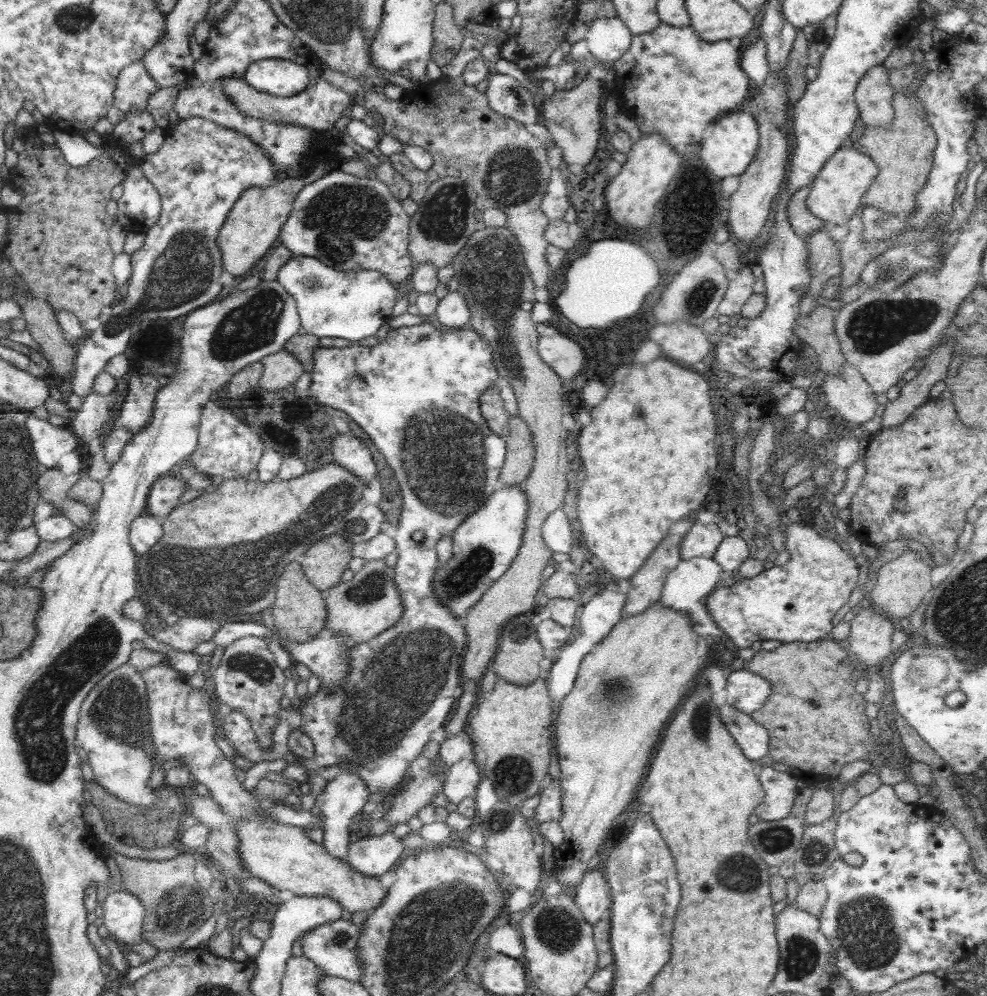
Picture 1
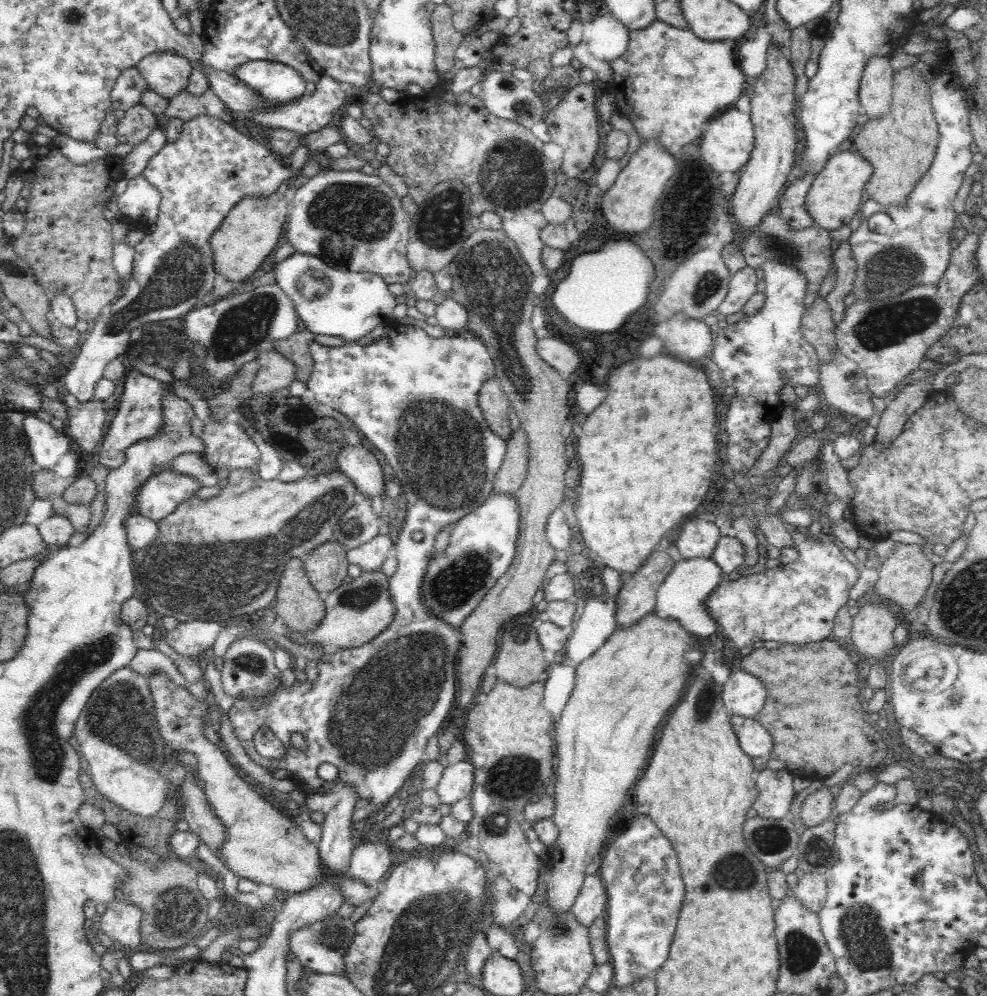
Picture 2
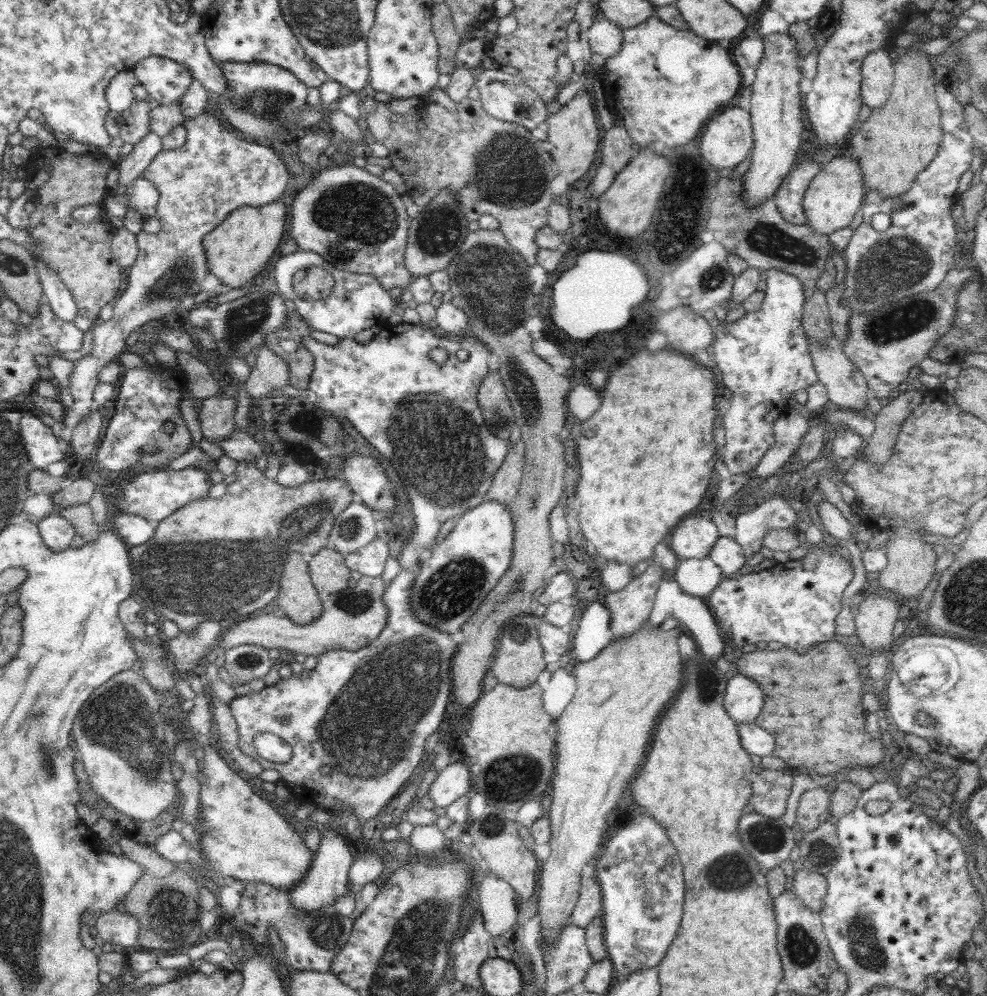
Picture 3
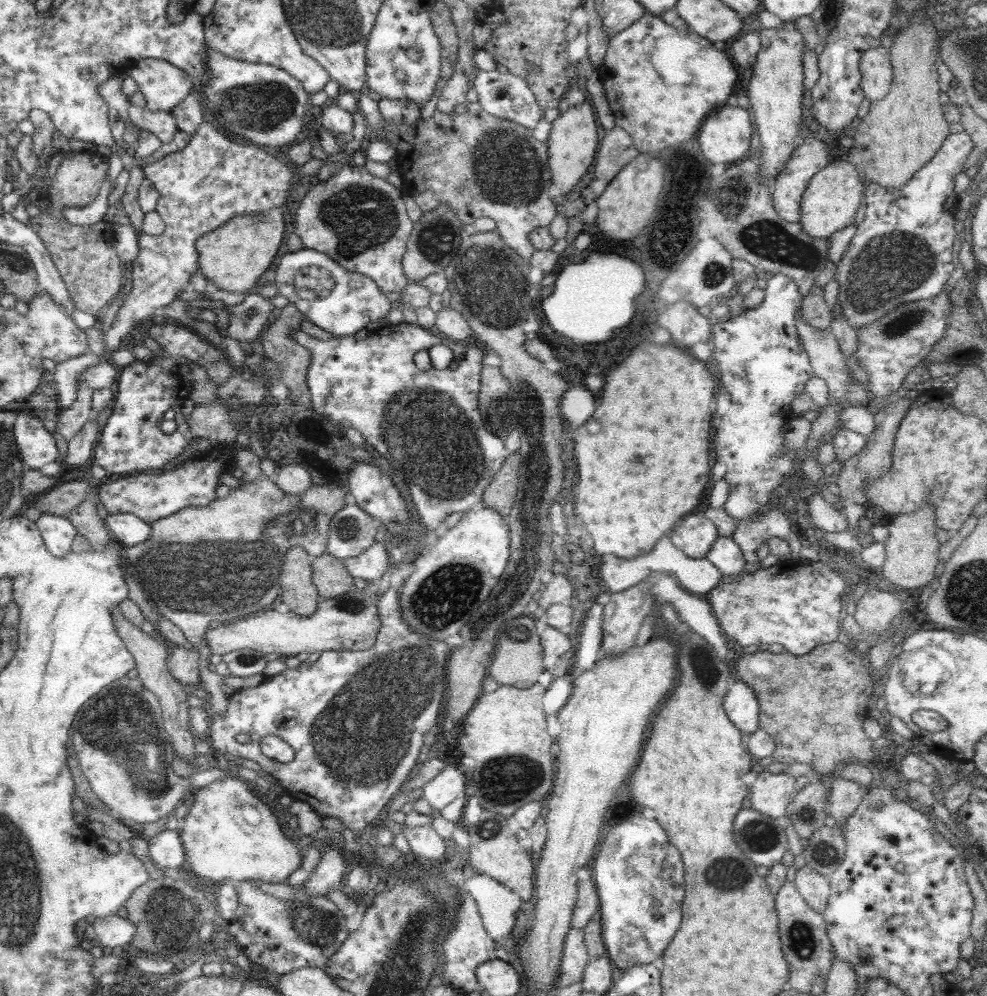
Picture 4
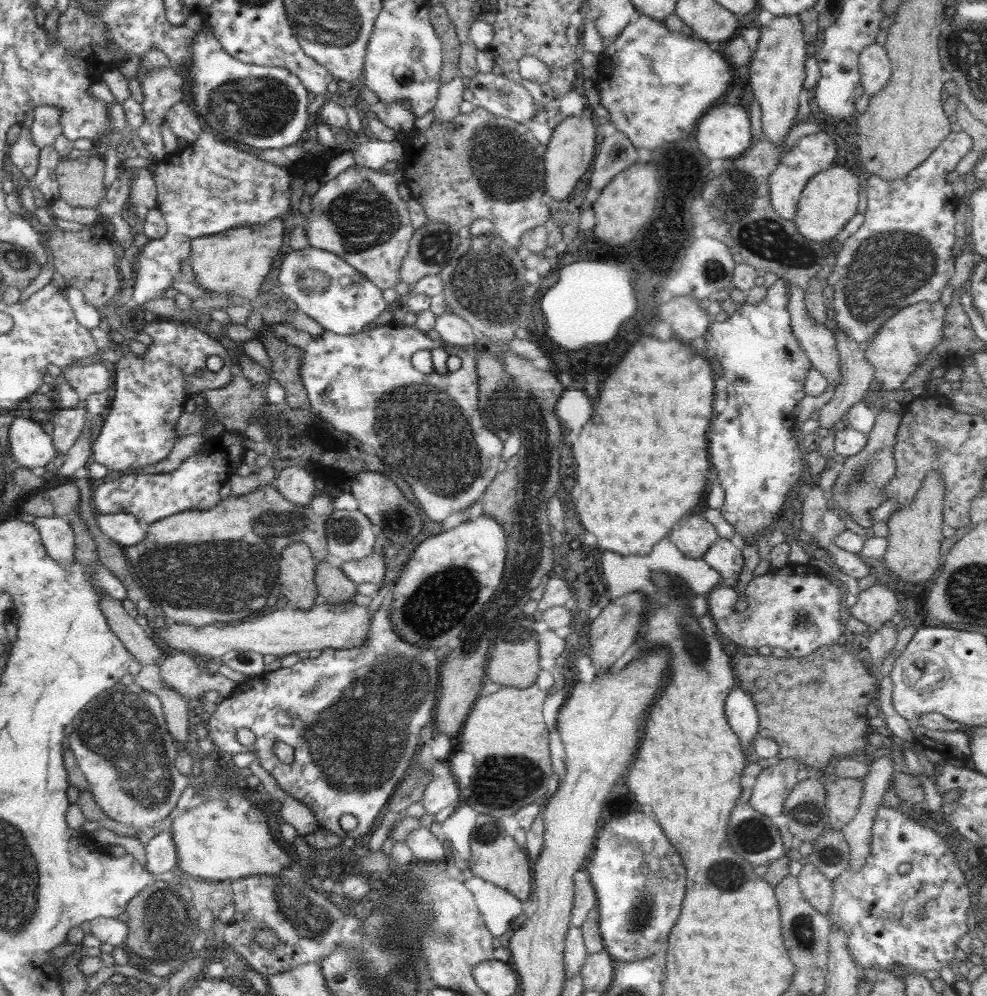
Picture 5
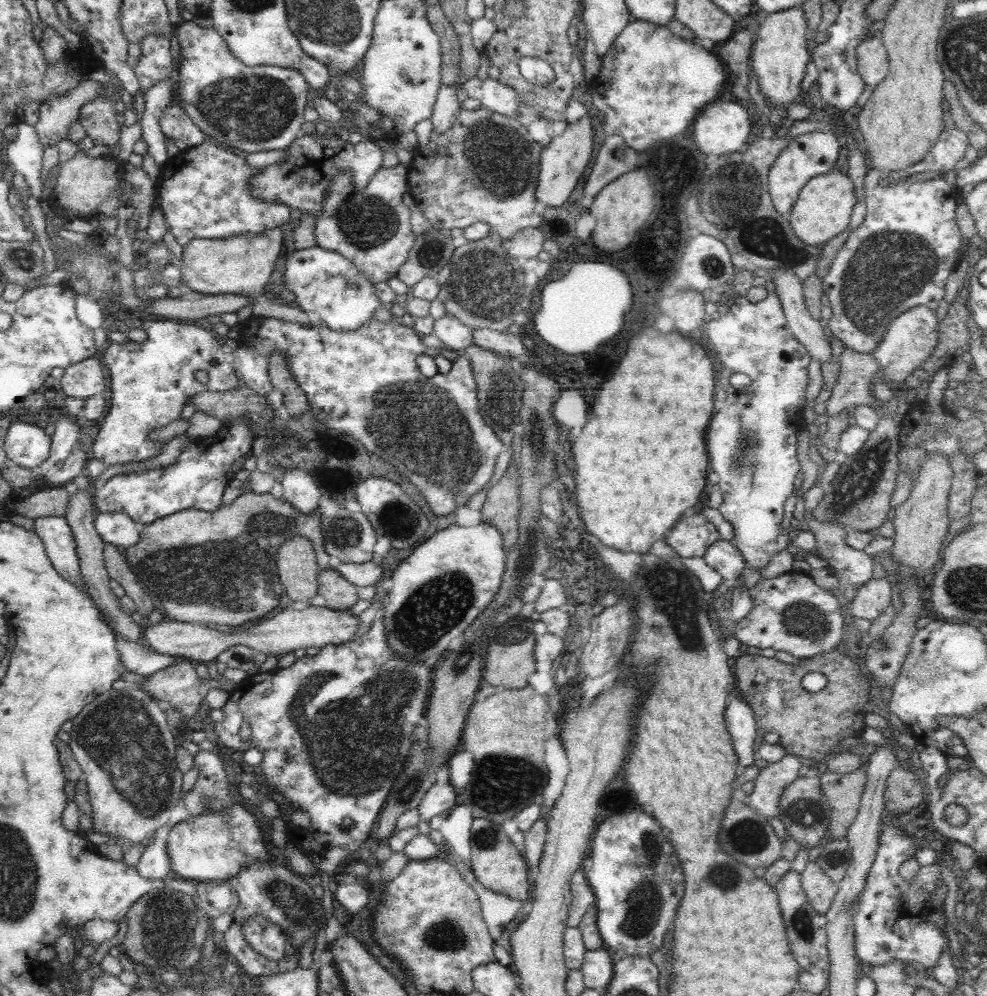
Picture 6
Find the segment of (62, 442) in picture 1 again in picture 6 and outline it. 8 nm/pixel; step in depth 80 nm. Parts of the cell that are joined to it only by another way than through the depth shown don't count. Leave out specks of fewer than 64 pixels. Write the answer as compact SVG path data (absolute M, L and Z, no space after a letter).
M14 417L8 427L3 449L12 463L26 469L33 469L44 464L43 462L50 456L50 441L51 436L46 434L42 424L23 422Z

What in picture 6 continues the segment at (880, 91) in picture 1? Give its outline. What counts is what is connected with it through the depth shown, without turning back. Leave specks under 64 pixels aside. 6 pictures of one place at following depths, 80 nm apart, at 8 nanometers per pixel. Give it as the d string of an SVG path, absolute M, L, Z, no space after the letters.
M870 37L858 43L856 48L857 73L866 85L880 84L889 71L886 47L881 39Z

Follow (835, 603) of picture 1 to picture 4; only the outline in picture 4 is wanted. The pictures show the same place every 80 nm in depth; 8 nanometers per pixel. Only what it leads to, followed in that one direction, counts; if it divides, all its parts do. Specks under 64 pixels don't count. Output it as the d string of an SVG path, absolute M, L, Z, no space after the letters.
M802 560L802 564L810 564L810 570L798 568L793 572L779 566L745 573L730 583L724 584L721 581L705 596L723 634L736 640L738 650L744 646L776 642L782 644L784 651L794 656L802 656L816 648L819 643L834 642L838 639L842 632L842 594L846 590L846 576L822 561Z

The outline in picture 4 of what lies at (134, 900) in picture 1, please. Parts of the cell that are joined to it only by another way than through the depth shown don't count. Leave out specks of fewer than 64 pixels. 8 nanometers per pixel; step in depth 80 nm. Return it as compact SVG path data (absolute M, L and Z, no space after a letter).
M117 914L97 918L90 925L92 939L96 940L99 945L111 947L112 949L128 944L135 934L136 929L134 924Z

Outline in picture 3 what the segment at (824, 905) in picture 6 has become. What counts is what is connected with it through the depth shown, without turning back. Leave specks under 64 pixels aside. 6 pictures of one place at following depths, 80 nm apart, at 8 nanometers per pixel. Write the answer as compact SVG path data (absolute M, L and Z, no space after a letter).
M808 869L795 872L793 884L790 888L796 896L811 911L819 913L822 910L824 897L827 893L827 881L823 875Z

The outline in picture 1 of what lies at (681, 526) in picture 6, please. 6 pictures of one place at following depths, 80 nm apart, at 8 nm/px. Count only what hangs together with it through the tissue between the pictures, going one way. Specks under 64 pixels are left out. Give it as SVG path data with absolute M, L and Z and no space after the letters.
M696 521L681 540L682 560L694 561L696 556L712 559L723 537L722 531L716 523L702 524Z

